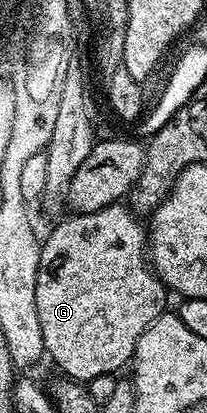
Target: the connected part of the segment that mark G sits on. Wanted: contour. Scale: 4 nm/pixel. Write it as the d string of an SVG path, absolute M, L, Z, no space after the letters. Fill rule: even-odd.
M122 202L109 205L105 209L97 209L93 213L71 213L68 219L63 219L42 240L40 249L40 265L36 277L36 307L38 320L41 323L41 335L44 337L44 352L46 358L51 358L63 370L62 374L72 381L86 381L102 375L115 375L126 368L135 357L137 341L141 341L141 333L153 325L160 315L168 310L167 298L169 292L163 282L149 266L149 252L147 250L147 227L138 214L130 206Z

